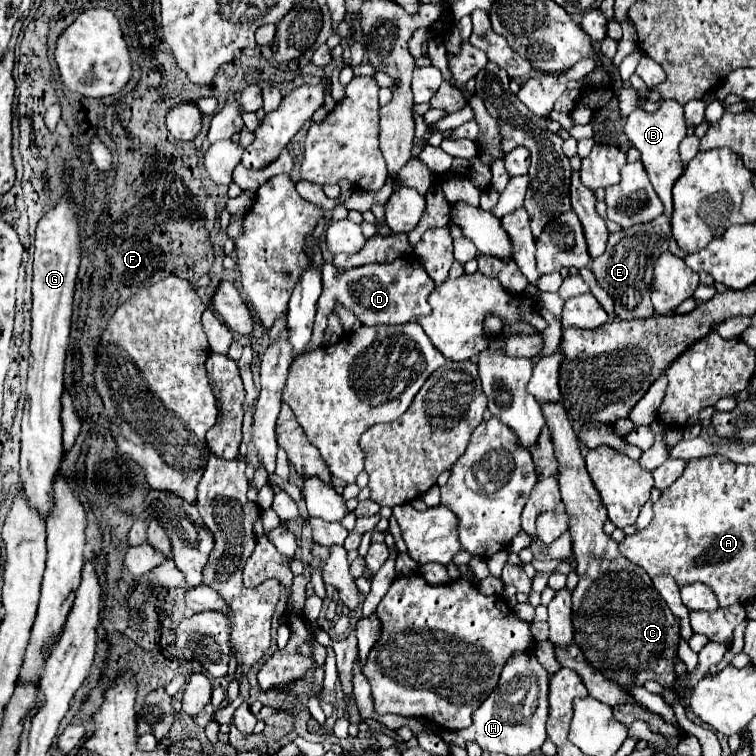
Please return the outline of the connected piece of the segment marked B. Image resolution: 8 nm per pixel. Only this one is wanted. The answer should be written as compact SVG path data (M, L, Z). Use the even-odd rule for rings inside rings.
M669 99L661 101L661 107L655 113L647 113L643 109L633 111L625 123L625 135L631 141L631 145L641 153L641 161L647 169L651 185L655 187L659 199L665 205L667 217L671 217L671 213L673 213L671 189L683 173L683 163L679 157L679 143L685 137L685 133L687 133L687 127L685 127L685 119L683 119L683 107L677 101L669 101Z

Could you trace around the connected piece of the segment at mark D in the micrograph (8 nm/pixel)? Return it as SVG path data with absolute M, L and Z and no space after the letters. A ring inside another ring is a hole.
M407 255L403 259L395 259L393 263L385 265L363 265L349 271L339 271L335 265L327 263L323 265L323 293L317 303L317 315L313 323L313 335L307 345L307 353L311 349L317 349L323 345L323 331L327 327L327 315L333 313L335 305L341 303L347 309L351 309L359 321L367 327L373 325L401 325L407 321L415 321L421 315L431 313L431 307L427 303L427 297L435 289L435 283L425 273L425 269L419 265L419 259L415 255Z

